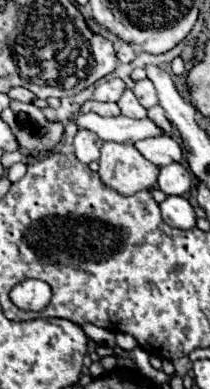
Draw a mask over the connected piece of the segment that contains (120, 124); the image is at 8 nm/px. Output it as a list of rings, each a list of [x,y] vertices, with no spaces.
[[[89,112],[89,114],[77,114],[73,118],[75,118],[75,122],[77,122],[79,128],[87,128],[87,130],[95,132],[105,142],[135,144],[137,140],[153,138],[153,136],[163,136],[165,134],[149,118],[143,118],[143,120],[133,120],[133,118],[127,118],[127,116],[105,118],[105,116],[97,116],[93,112]]]

